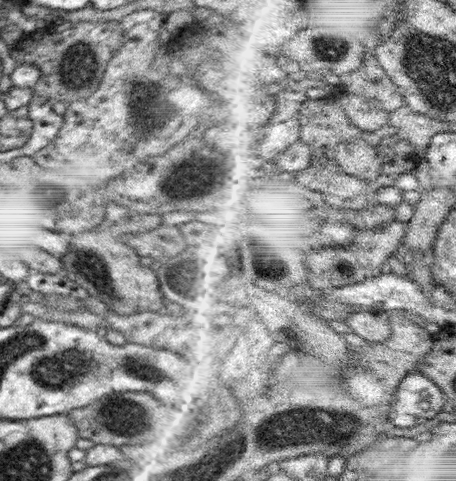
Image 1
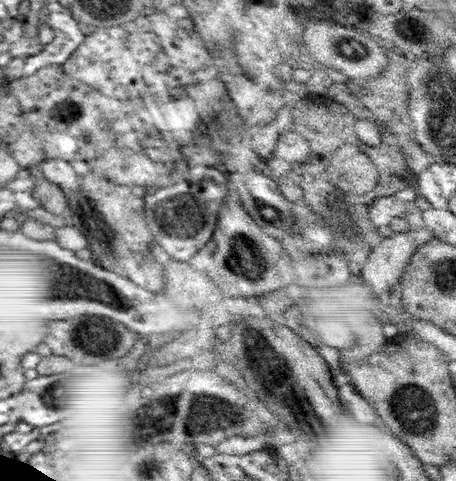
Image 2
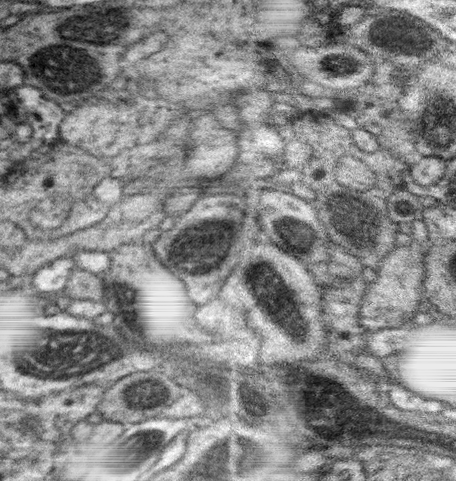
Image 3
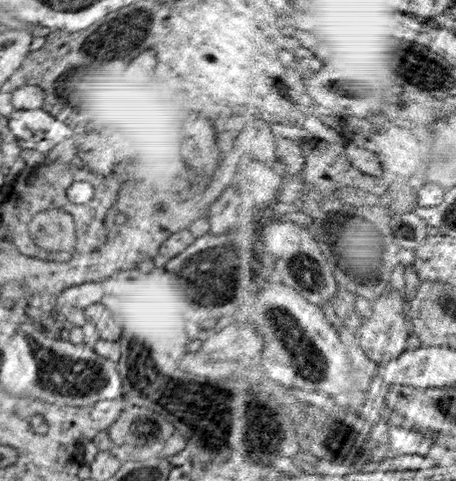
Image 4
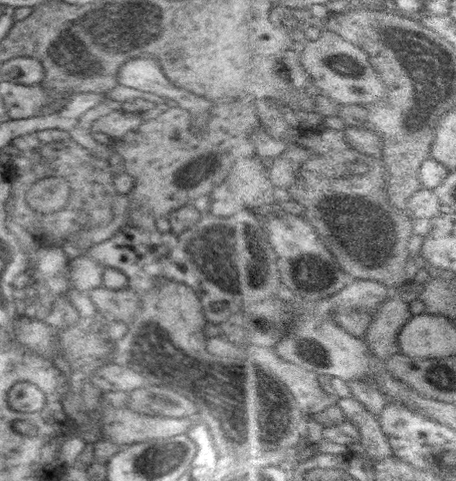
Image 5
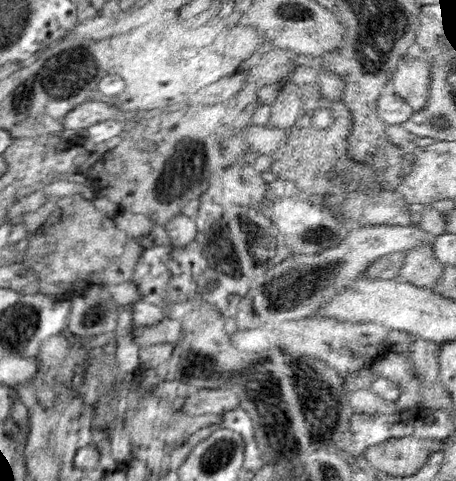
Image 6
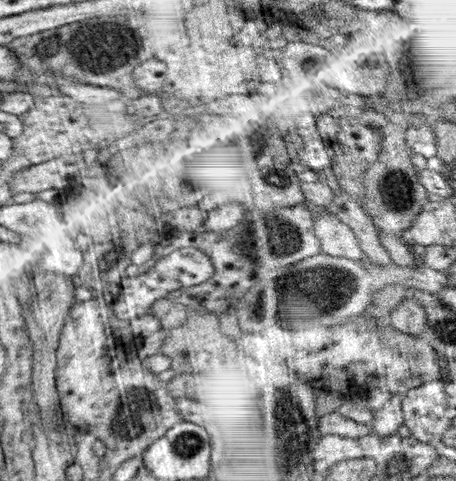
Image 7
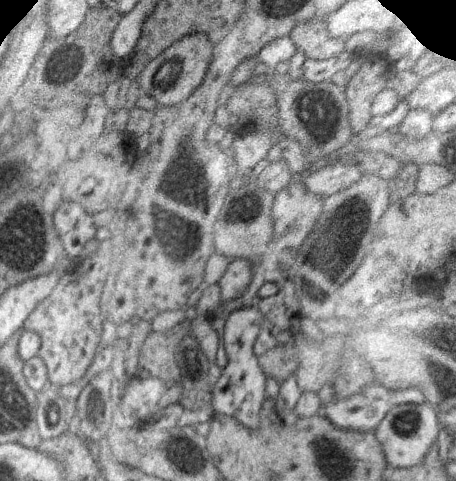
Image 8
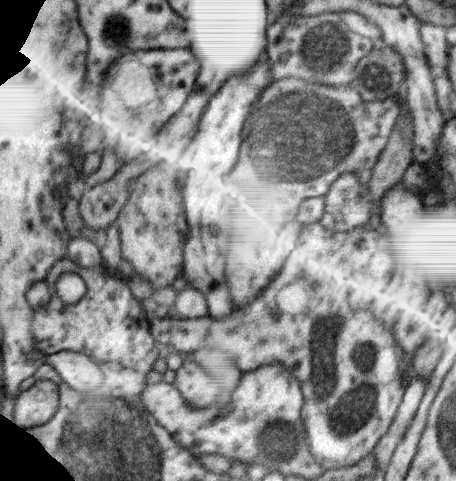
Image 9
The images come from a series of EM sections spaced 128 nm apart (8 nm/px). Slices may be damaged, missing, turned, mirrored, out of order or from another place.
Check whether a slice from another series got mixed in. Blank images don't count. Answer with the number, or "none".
9

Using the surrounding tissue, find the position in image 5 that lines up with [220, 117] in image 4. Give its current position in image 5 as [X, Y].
[220, 105]

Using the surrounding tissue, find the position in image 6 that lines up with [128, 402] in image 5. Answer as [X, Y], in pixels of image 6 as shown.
[173, 417]

